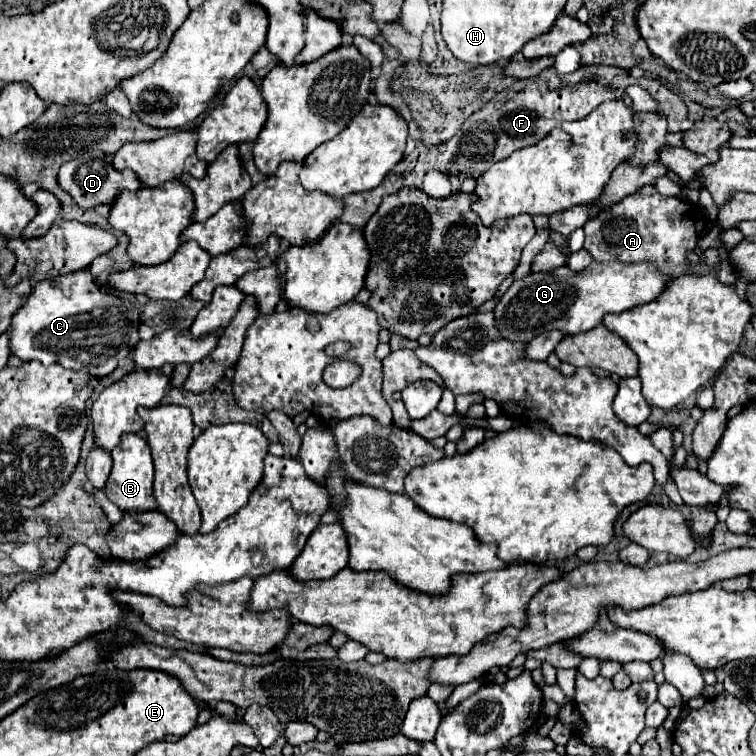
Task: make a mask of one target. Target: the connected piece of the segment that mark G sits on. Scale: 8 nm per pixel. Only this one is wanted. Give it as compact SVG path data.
M592 262L582 272L572 272L568 266L562 266L552 272L530 272L520 280L514 280L512 286L494 306L494 326L500 330L502 338L510 342L528 342L534 336L540 336L548 330L560 330L562 334L578 334L596 328L606 314L624 312L634 306L652 302L664 288L668 278L660 276L650 262L642 264L624 264L624 262Z

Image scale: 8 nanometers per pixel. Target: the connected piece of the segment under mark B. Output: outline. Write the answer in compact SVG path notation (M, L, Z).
M124 434L120 444L112 450L112 472L106 482L106 496L124 512L148 512L156 510L156 498L152 492L154 482L154 462L150 454L150 446L142 434Z

